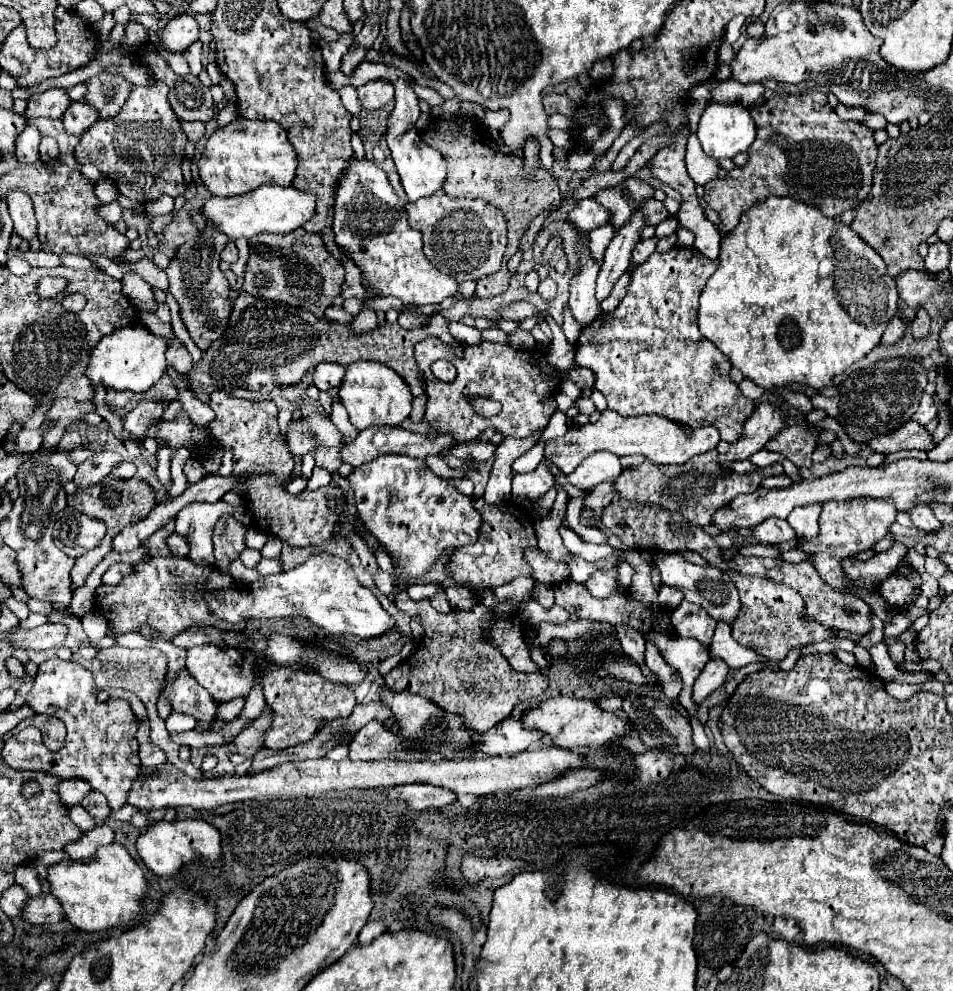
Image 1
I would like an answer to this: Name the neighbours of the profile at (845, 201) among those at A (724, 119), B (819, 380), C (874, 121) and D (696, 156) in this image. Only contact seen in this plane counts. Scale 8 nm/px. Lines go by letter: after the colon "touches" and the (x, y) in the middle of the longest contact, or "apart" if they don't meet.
A: touches (756, 129)
B: touches (782, 196)
C: touches (866, 126)
D: touches (709, 181)

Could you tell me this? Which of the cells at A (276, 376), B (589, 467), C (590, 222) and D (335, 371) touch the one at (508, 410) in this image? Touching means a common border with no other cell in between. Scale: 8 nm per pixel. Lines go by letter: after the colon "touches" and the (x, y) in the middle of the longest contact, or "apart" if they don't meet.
A: touches (421, 370)
B: apart
C: apart
D: apart

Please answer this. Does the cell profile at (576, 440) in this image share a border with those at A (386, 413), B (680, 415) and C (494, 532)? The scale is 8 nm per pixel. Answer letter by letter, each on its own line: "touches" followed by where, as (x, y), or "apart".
A: apart
B: touches (645, 413)
C: apart

